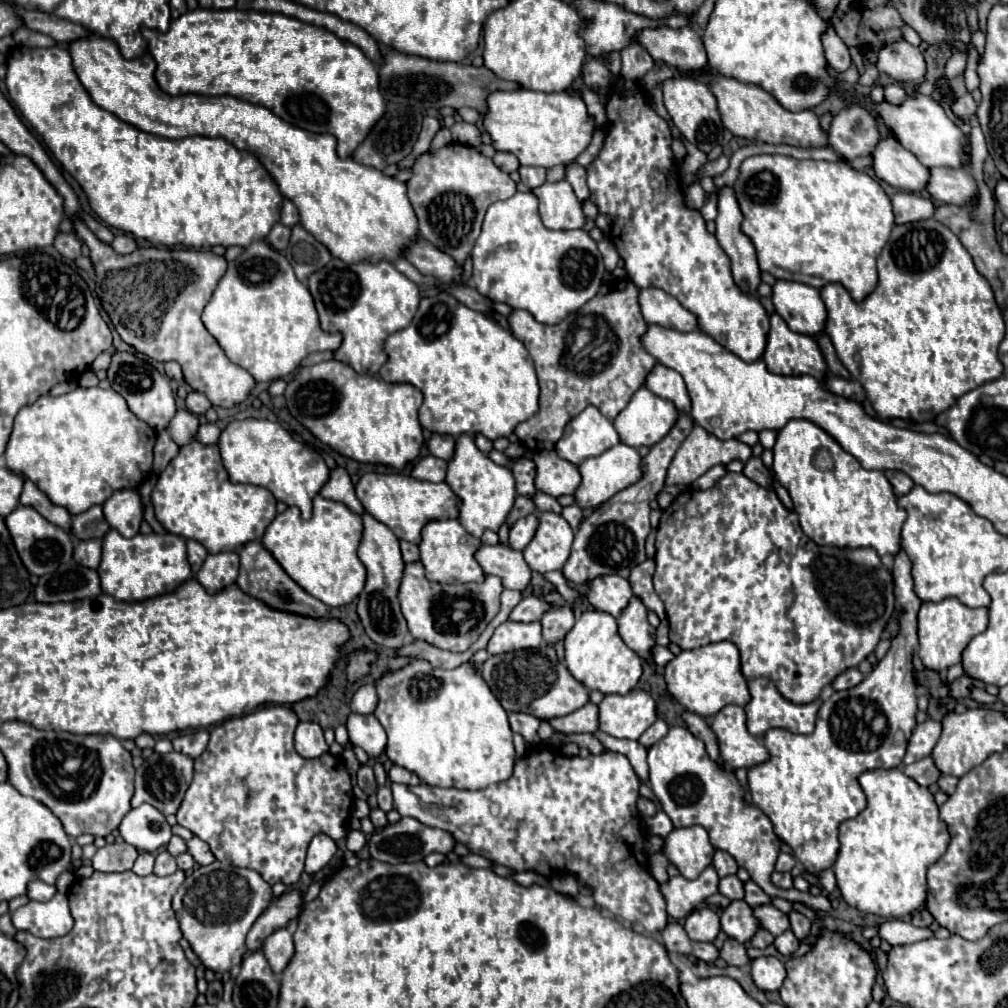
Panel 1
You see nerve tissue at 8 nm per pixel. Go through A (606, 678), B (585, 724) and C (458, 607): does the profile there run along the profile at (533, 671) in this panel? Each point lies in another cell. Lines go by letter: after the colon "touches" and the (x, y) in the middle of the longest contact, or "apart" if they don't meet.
A: touches (573, 676)
B: touches (570, 712)
C: apart

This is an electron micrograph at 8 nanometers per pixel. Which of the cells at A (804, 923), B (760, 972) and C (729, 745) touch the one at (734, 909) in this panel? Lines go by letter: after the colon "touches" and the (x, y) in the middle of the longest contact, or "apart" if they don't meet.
A: apart
B: apart
C: apart

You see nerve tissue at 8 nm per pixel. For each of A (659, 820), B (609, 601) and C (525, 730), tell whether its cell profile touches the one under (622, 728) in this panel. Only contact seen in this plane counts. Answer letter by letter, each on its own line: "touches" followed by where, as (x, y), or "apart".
A: apart
B: apart
C: apart

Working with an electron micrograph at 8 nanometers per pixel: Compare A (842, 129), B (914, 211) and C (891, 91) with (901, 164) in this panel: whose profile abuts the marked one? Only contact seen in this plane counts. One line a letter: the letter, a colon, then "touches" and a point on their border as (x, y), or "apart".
A: touches (876, 146)
B: touches (908, 190)
C: apart

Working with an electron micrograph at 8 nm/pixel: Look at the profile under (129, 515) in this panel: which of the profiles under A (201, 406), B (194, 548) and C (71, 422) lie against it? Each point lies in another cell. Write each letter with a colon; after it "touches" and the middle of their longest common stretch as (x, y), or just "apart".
A: apart
B: apart
C: touches (119, 489)

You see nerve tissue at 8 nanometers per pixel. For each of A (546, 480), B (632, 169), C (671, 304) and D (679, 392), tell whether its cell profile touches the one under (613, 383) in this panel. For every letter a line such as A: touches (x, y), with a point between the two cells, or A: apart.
A: touches (543, 450)
B: touches (633, 282)
C: touches (640, 308)
D: touches (648, 372)

